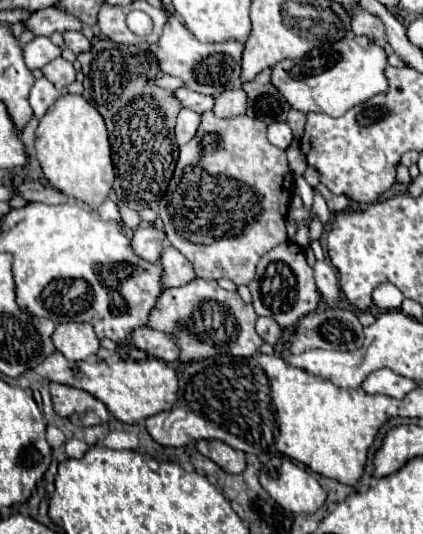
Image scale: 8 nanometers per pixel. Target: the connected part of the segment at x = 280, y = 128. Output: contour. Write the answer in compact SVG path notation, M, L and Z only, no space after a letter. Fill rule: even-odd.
M271 123L269 125L269 141L281 149L287 149L293 141L293 133L287 123Z

